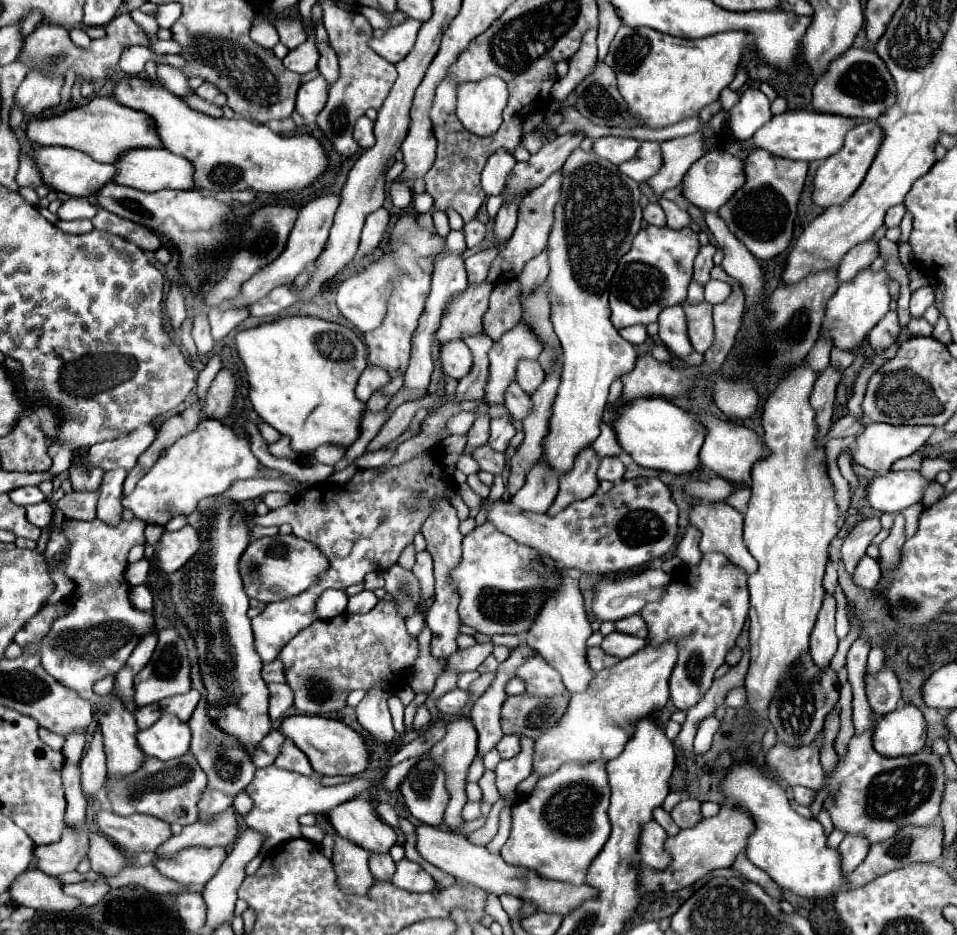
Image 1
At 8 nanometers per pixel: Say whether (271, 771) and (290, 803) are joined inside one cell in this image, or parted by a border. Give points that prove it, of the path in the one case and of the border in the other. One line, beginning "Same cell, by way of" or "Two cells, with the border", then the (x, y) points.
Same cell, by way of (277, 788)

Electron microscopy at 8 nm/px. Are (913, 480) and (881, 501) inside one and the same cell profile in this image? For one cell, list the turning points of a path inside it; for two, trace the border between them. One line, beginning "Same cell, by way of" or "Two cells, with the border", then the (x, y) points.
Same cell, by way of (895, 490)

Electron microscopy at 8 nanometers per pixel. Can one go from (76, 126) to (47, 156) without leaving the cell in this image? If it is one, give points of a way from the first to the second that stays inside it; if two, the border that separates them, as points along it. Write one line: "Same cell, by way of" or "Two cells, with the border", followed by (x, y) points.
Two cells, with the border (38, 146), (70, 147), (71, 149), (78, 149), (81, 150), (83, 153), (88, 153), (95, 161), (100, 161), (101, 163), (106, 164), (116, 164)

